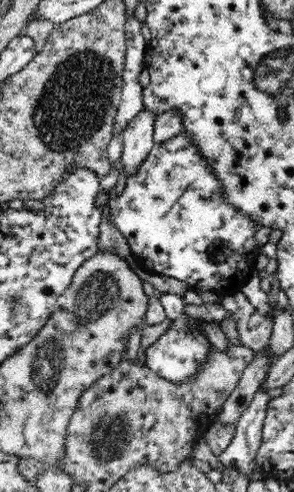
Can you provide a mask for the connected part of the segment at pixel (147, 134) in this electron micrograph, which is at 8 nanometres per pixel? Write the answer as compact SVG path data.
M142 106L142 110L125 126L121 158L126 176L132 174L144 162L146 154L154 146L154 124L156 124L156 120L158 120L156 112Z

